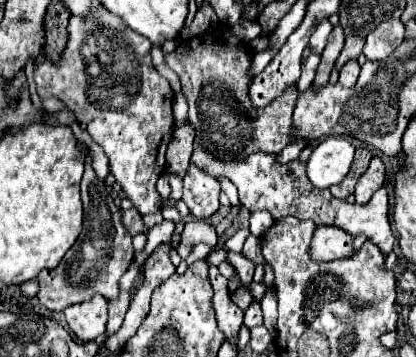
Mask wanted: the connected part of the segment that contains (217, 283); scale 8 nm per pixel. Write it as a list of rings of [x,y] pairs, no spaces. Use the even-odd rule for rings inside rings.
[[[211,265],[209,267],[209,280],[214,290],[213,308],[215,309],[217,323],[221,325],[221,331],[225,333],[225,337],[237,335],[239,327],[243,325],[245,311],[239,309],[231,301],[228,280],[219,273],[217,266]]]

